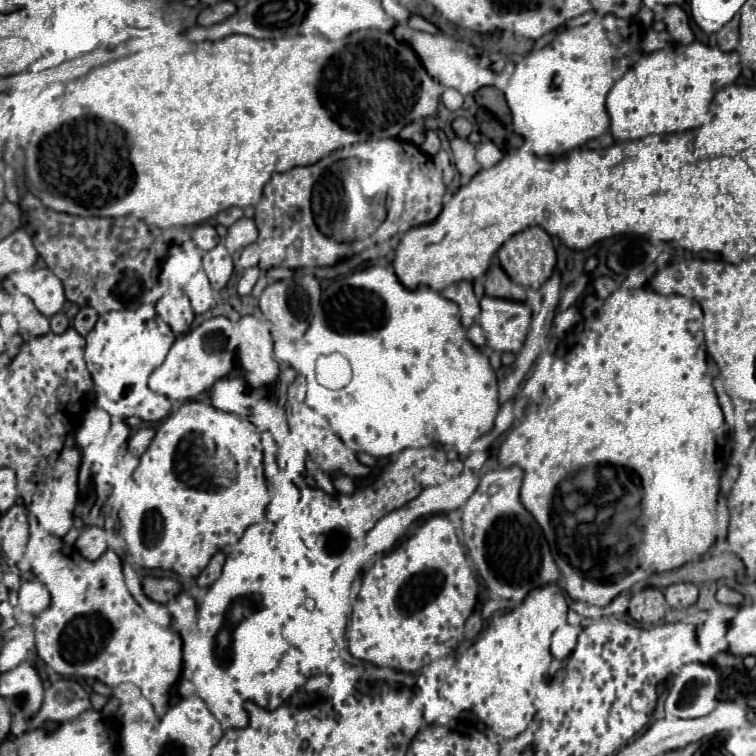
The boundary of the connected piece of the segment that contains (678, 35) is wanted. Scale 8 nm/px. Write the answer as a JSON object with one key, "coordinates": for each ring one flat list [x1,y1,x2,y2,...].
{"coordinates":[[672,5,672,7,666,7,664,9,664,23,666,23,666,29,668,33,678,41,678,43,692,43,694,41,694,33,690,29,690,19,688,15,684,13,682,7,678,5]]}

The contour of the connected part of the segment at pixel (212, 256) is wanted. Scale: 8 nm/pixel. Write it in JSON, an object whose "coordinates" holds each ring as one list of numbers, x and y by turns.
{"coordinates":[[222,243,204,255,204,271,210,279,212,289,220,291,228,283,228,279,234,271,234,265,232,265,232,259]]}

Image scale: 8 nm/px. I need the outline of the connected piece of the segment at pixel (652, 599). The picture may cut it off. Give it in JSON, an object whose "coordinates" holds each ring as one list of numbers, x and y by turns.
{"coordinates":[[648,587,630,599,628,613,638,623,658,623,666,613,666,599,664,593,656,587]]}

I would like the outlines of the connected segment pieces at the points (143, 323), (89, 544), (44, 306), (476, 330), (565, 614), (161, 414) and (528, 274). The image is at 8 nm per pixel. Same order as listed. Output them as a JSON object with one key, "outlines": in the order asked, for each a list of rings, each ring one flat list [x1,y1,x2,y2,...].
{"outlines":[[[140,305,134,311,112,311,98,317,94,329,86,335,84,361,90,371,94,387,100,387,104,395,114,401,126,399,128,407,138,407,146,395,148,379,156,367,164,361,174,343,174,333,156,315,152,305]],[[88,527,80,533,76,541,76,549,88,559,94,561,98,559,106,549,108,549,108,539,106,533,100,527]],[[34,269,24,273,24,281,28,287,28,293,32,293,32,303,36,305,36,309,46,315,52,317,56,315,62,305,64,305,64,289,62,283,56,275,52,275,50,269]],[[478,325,468,327,468,329,466,329,466,337,470,339,470,343,472,343,474,347,478,347,478,349,484,349,484,347,486,347,486,337,484,337,484,333,482,333,482,329,480,329]],[[554,583,532,589,518,609,514,609,506,615,494,617,490,621,488,629,476,639,476,643,470,649,466,649,466,653,452,667,448,679,438,681,438,689,442,691,442,697,448,697,452,701,452,705,456,705,456,709,474,713,498,737,510,739,510,737,520,735,522,731,526,731,526,727,534,719,534,713,537,712,537,707,540,704,538,697,546,695,546,681,549,679,544,679,542,671,539,671,540,667,538,666,540,665,537,664,538,659,544,653,551,651,552,647,552,636,550,639,544,638,544,631,559,632,559,645,560,643,570,643,572,635,576,635,574,631,585,627,585,618,588,617,592,607,596,606,582,603,581,599,571,596]],[[154,393,134,413,138,413,138,417,142,421,146,421,146,423,158,423,158,421,162,421,170,413,170,409,172,409,170,399,164,397,164,395,156,395]],[[538,225,528,227,516,235,512,235,500,249,498,249,498,261,502,265,502,269,508,273,508,277,524,287,524,289,538,289,554,271,556,265,556,251,554,251,554,243,552,237]]]}

